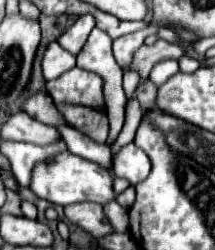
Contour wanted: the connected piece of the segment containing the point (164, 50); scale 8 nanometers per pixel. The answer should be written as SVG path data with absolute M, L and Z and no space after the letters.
M158 40L158 42L152 44L152 46L142 44L142 46L134 52L132 62L124 68L124 72L134 70L134 72L140 74L140 78L146 78L146 76L150 74L152 66L154 66L158 60L162 60L162 58L180 58L182 52L184 52L184 50L182 50L180 44L168 44L168 42L164 42L164 40Z

